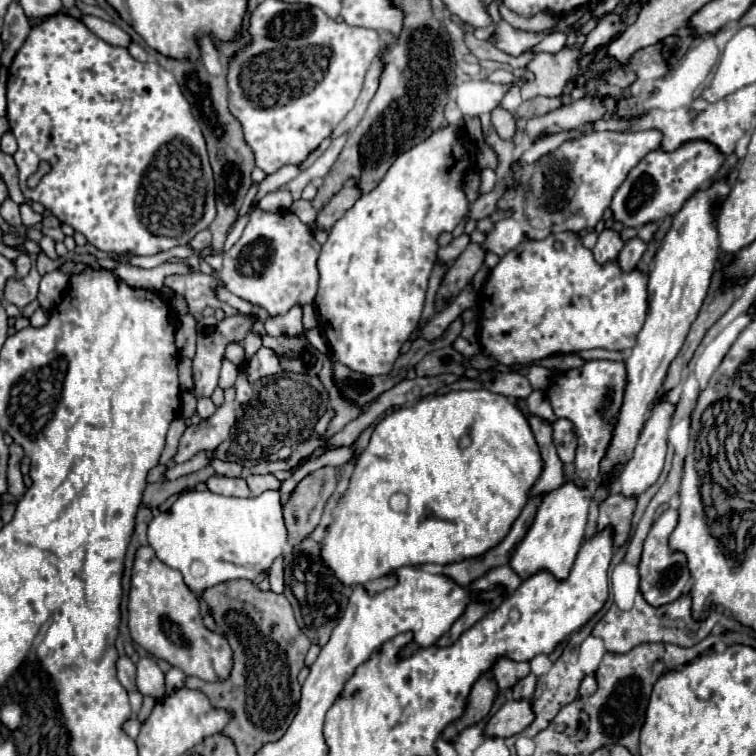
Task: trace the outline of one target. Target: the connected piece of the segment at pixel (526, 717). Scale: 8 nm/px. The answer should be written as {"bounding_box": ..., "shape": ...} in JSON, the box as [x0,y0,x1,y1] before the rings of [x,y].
{"bounding_box":[483,699,535,737],"shape":[[[509,699],[485,725],[483,733],[485,737],[511,737],[521,733],[527,725],[531,725],[531,721],[535,719],[533,711],[531,711],[531,703],[529,701],[513,701]]]}

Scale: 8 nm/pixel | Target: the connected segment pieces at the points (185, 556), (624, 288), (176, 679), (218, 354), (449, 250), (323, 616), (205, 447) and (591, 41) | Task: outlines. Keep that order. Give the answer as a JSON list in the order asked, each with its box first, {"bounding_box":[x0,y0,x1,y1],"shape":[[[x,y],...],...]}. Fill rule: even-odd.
[{"bounding_box":[149,491,287,597],"shape":[[[193,491],[193,493],[183,493],[167,511],[159,513],[151,523],[149,523],[149,545],[155,549],[155,555],[159,557],[159,561],[163,561],[165,565],[169,565],[171,569],[177,569],[183,573],[185,583],[189,585],[189,589],[199,597],[205,589],[221,583],[221,581],[231,581],[231,579],[255,579],[261,571],[269,571],[271,563],[275,561],[275,557],[279,557],[283,553],[283,545],[287,543],[287,531],[283,525],[283,511],[281,511],[281,503],[279,503],[279,491],[265,491],[259,497],[247,497],[247,499],[239,499],[239,497],[225,497],[225,495],[217,495],[211,491]]]},{"bounding_box":[479,231,649,365],"shape":[[[563,231],[559,235],[549,235],[547,239],[541,239],[541,241],[523,241],[519,247],[515,247],[513,251],[509,251],[505,257],[501,257],[501,261],[497,263],[495,269],[491,269],[489,273],[489,279],[483,287],[483,293],[481,293],[481,335],[479,335],[479,345],[481,345],[481,351],[487,355],[487,357],[493,357],[497,363],[501,365],[515,365],[515,363],[531,363],[531,361],[539,361],[539,359],[545,359],[549,355],[555,355],[555,353],[579,353],[583,349],[609,349],[609,351],[629,351],[633,349],[635,345],[635,337],[639,333],[639,329],[643,327],[643,321],[645,321],[645,315],[647,315],[647,281],[649,281],[649,275],[635,269],[635,271],[623,271],[619,267],[619,263],[595,263],[593,259],[593,253],[589,249],[583,247],[581,243],[581,237],[573,231]],[[555,243],[561,243],[559,249],[555,249]]]},{"bounding_box":[165,667,186,691],"shape":[[[175,667],[165,675],[165,691],[177,691],[180,688],[182,688],[185,684],[186,675],[183,673],[183,671],[177,671]]]},{"bounding_box":[193,315,249,397],"shape":[[[233,315],[233,317],[225,317],[223,321],[217,321],[215,317],[205,317],[199,321],[197,333],[199,333],[197,353],[193,357],[193,383],[195,383],[193,395],[195,397],[211,397],[211,393],[219,381],[219,369],[221,369],[225,347],[229,343],[243,343],[245,335],[249,333],[249,317]]]},{"bounding_box":[439,233,469,263],"shape":[[[463,233],[461,237],[457,237],[457,239],[453,239],[447,247],[443,247],[443,249],[439,249],[439,259],[441,261],[445,261],[445,263],[453,263],[461,253],[463,253],[463,249],[469,245],[469,235],[467,233]]]},{"bounding_box":[283,537,353,645],"shape":[[[311,537],[303,539],[299,545],[291,547],[285,555],[285,591],[283,595],[289,599],[295,619],[303,633],[311,639],[311,643],[325,645],[333,627],[339,623],[343,609],[347,607],[347,599],[351,597],[353,587],[335,579],[333,571],[319,559],[319,543]]]},{"bounding_box":[175,389,236,463],"shape":[[[235,389],[224,390],[225,401],[217,407],[215,415],[201,421],[199,425],[189,425],[181,437],[175,463],[185,463],[199,451],[213,451],[219,443],[229,437],[231,427],[236,424]]]},{"bounding_box":[581,13,621,55],"shape":[[[611,13],[611,15],[607,15],[589,35],[587,35],[587,41],[583,43],[583,47],[581,47],[581,53],[583,55],[587,55],[587,53],[593,53],[593,51],[597,51],[597,49],[601,49],[601,47],[605,47],[621,29],[619,29],[619,25],[621,25],[621,19],[619,19],[619,15],[615,15],[615,13]]]}]

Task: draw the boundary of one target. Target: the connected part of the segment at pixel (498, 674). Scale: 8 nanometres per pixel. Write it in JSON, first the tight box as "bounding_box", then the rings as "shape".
{"bounding_box":[493,657,529,689],"shape":[[[499,657],[495,663],[493,663],[493,675],[495,675],[495,681],[501,689],[511,689],[519,679],[527,677],[529,675],[529,663],[523,661],[523,663],[517,663],[517,661],[511,661],[507,657]]]}

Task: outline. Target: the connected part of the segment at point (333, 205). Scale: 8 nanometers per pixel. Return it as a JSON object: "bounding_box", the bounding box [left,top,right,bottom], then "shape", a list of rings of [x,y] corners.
{"bounding_box":[315,183,361,231],"shape":[[[353,183],[345,185],[337,195],[331,197],[331,201],[325,205],[325,209],[317,213],[317,221],[315,221],[315,223],[319,223],[321,227],[325,227],[325,229],[329,231],[331,225],[333,225],[339,217],[343,217],[345,211],[347,211],[359,197],[361,197],[361,191],[359,191]]]}

